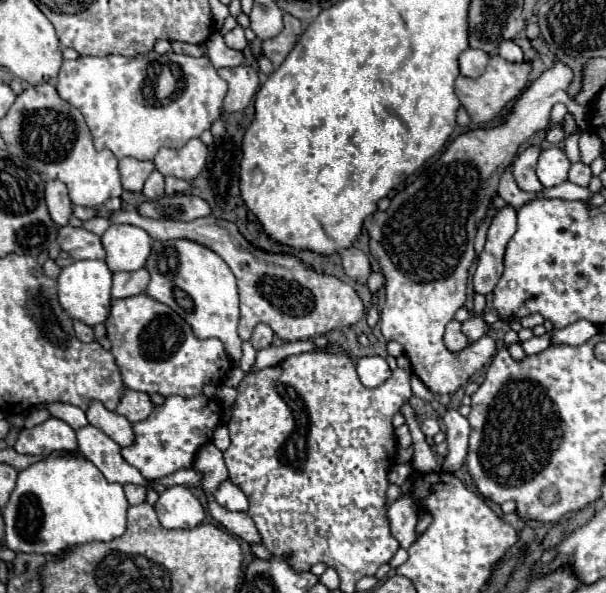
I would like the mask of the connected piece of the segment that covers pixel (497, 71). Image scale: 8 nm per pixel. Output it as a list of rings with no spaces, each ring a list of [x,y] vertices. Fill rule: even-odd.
[[[495,55],[489,59],[489,65],[481,77],[469,79],[469,77],[459,75],[455,81],[455,93],[461,101],[461,105],[467,109],[473,123],[477,123],[477,125],[491,123],[495,117],[501,115],[501,111],[511,101],[515,101],[523,93],[523,89],[527,87],[527,81],[529,81],[529,73],[531,73],[531,61],[509,63],[503,57]]]

